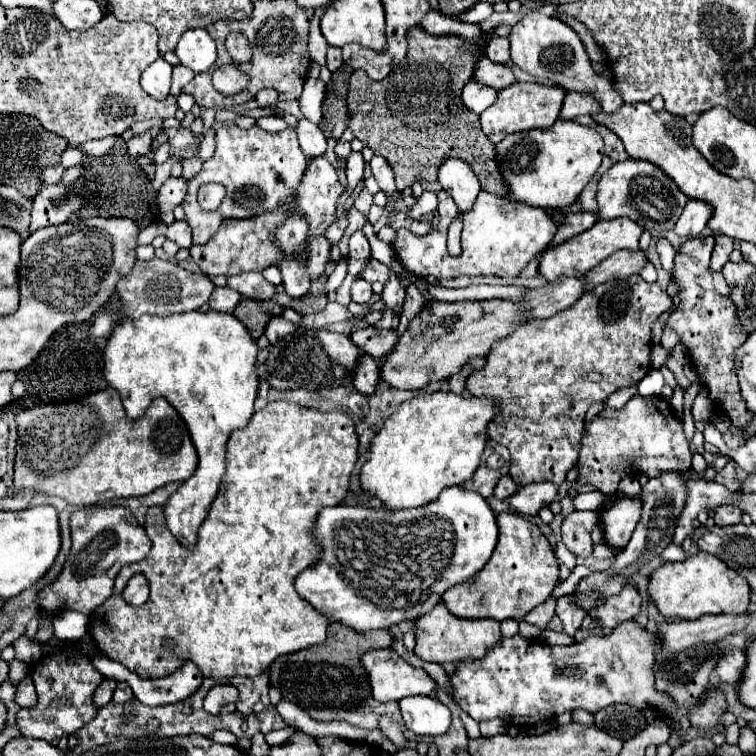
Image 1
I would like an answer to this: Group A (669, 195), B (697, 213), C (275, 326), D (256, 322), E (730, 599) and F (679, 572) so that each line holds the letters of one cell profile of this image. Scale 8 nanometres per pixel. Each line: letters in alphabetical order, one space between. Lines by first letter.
A
B
C
D
E F

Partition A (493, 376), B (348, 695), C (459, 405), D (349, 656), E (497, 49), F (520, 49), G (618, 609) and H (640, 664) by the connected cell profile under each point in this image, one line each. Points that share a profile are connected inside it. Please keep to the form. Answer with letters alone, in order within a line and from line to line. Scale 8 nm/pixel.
A
B D
C
E
F
G
H

